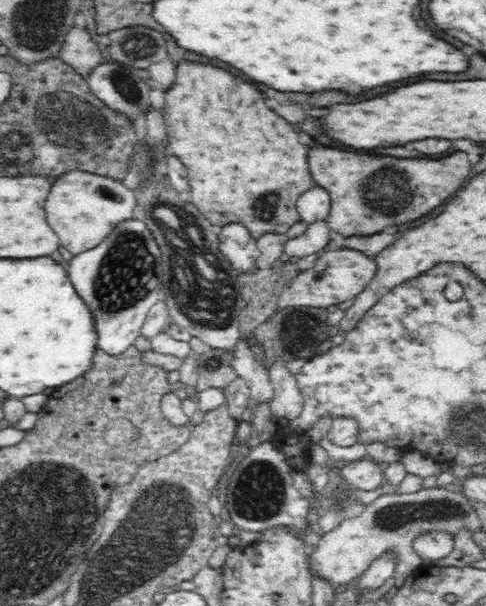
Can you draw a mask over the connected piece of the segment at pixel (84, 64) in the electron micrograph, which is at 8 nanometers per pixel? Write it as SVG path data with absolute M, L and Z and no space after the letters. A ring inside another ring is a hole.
M77 26L66 35L60 58L85 80L92 78L96 69L103 64L102 54L91 34Z

